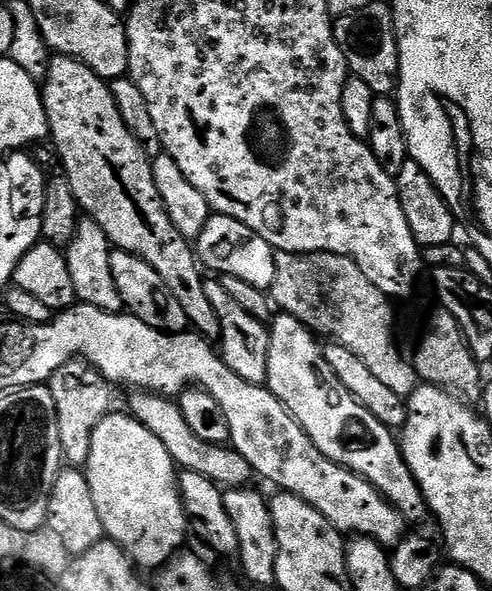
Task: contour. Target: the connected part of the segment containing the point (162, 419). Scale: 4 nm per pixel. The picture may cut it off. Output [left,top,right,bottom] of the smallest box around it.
[127,393,254,488]

